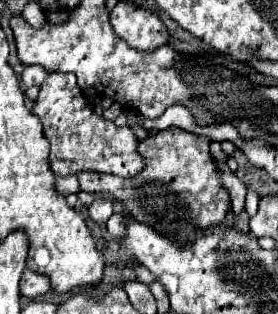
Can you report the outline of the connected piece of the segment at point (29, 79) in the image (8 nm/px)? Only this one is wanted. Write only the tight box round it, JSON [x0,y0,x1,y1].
[22,66,48,86]

